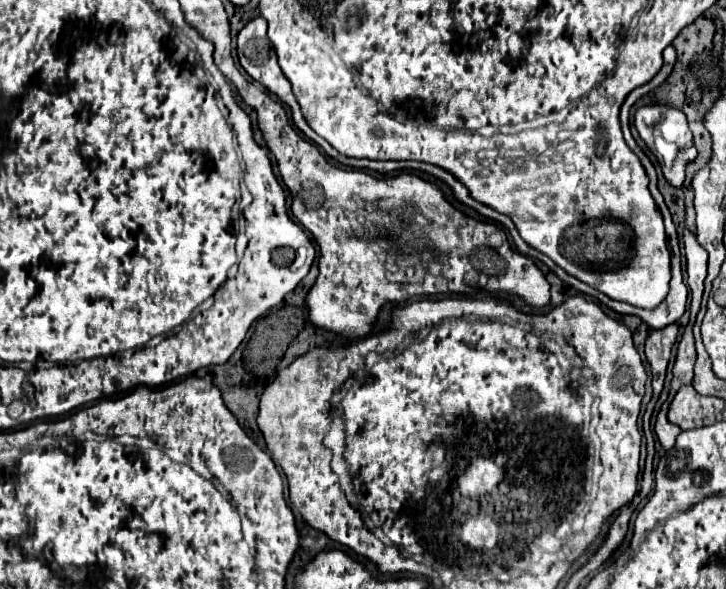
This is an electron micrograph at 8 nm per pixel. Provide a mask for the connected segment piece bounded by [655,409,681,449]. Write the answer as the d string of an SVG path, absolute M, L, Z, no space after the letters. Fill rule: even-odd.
M661 409L661 411L659 411L659 415L657 415L655 433L657 433L657 437L659 437L661 445L663 445L665 449L671 449L671 447L675 445L677 435L681 433L681 429L679 429L677 425L669 423L669 419L667 419L667 411L665 411L665 409Z

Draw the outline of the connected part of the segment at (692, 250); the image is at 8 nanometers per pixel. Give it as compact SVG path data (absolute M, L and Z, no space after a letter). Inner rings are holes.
M685 227L683 235L687 255L687 285L691 289L691 303L697 309L703 295L703 279L707 275L707 251L699 245L695 233Z

